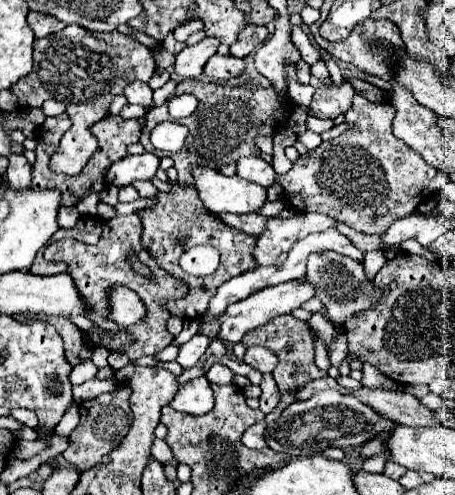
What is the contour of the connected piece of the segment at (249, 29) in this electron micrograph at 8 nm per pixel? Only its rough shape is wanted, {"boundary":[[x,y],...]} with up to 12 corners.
{"boundary":[[247,23],[229,47],[233,57],[247,57],[267,37],[267,27]]}

